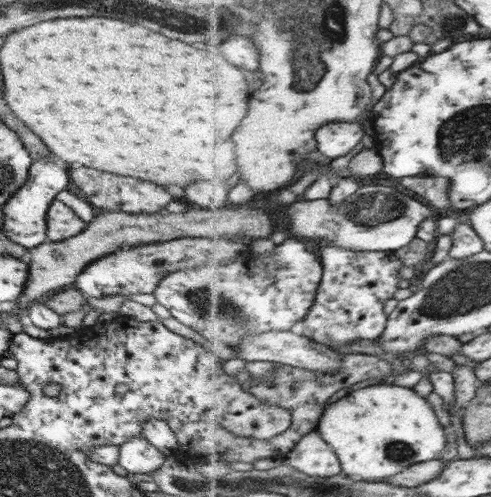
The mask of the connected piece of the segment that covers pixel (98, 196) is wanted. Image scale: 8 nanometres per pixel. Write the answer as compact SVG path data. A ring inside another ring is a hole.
M76 168L69 172L72 182L86 194L86 200L98 208L108 211L120 211L130 214L154 213L164 210L164 207L174 200L164 186L158 186L154 182L144 182L138 178L124 178L108 172L98 172L90 168Z

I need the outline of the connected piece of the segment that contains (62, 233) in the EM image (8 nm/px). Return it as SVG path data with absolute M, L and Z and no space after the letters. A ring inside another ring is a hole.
M56 198L47 210L47 224L48 242L60 242L78 235L88 226L69 206Z

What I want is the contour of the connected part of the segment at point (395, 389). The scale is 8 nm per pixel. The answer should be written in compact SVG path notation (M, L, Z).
M386 383L369 385L347 395L340 394L335 403L325 409L318 430L338 454L344 473L366 481L385 481L414 464L440 459L440 452L444 452L448 446L447 435L450 431L442 426L434 406L416 389Z

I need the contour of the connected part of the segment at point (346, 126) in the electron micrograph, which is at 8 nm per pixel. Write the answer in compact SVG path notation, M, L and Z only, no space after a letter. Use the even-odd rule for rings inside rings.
M338 121L317 130L319 150L335 159L348 156L368 133L362 123Z

